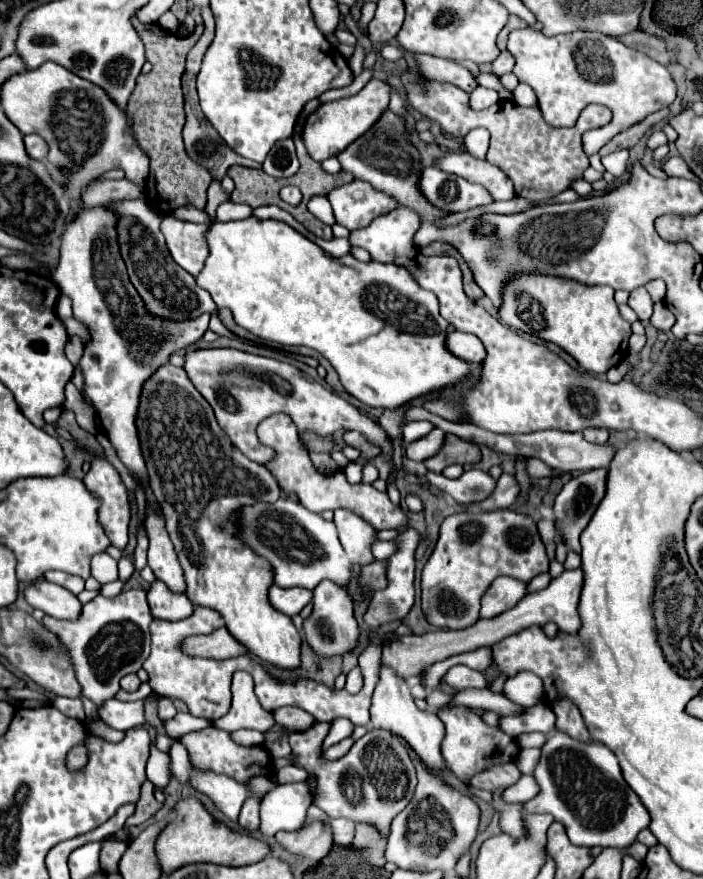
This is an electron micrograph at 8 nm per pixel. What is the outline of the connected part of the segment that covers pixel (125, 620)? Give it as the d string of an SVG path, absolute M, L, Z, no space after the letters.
M124 590L114 598L98 594L94 600L82 604L82 612L76 620L58 620L52 616L42 618L46 626L64 644L70 654L76 678L82 686L82 694L96 706L102 706L108 698L114 698L120 690L120 678L138 672L142 662L150 654L150 632L148 626L152 614L146 602L144 590Z

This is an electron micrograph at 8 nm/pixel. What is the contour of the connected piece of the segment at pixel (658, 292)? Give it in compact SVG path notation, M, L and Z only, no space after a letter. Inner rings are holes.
M652 280L652 282L648 282L648 284L646 284L646 290L650 292L650 296L652 296L654 302L662 302L664 296L666 296L666 284L664 284L662 280Z

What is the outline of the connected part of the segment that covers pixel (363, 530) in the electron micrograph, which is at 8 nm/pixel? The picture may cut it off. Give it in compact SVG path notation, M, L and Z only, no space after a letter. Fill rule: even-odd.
M348 508L334 510L334 524L340 534L340 542L354 566L372 564L372 544L376 542L376 530Z

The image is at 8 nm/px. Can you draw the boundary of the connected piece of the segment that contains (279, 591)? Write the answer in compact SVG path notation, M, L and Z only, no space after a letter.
M274 584L268 596L272 606L276 606L276 610L284 612L286 616L294 616L302 612L302 608L312 600L314 594L312 590L306 588L280 588Z

